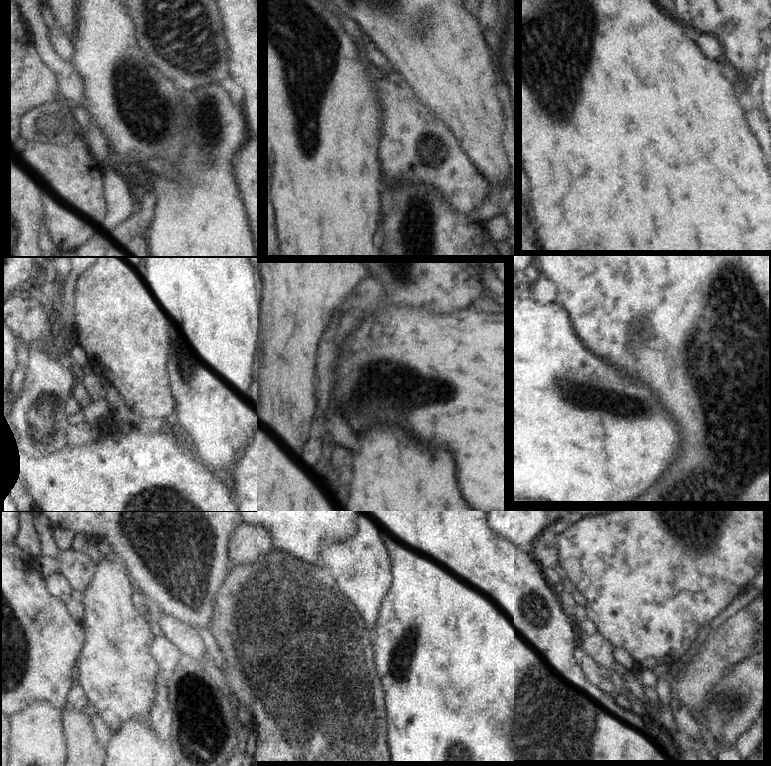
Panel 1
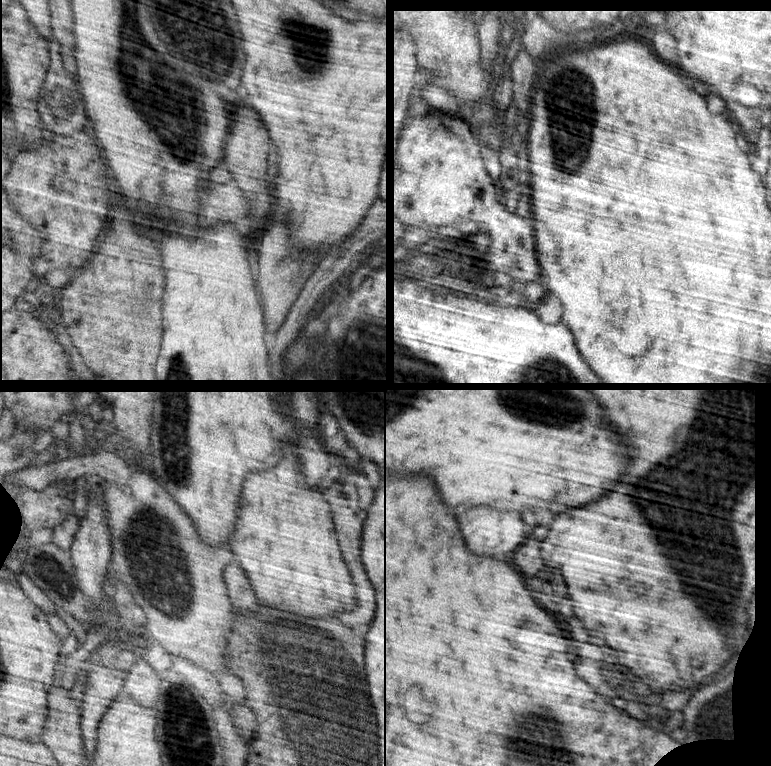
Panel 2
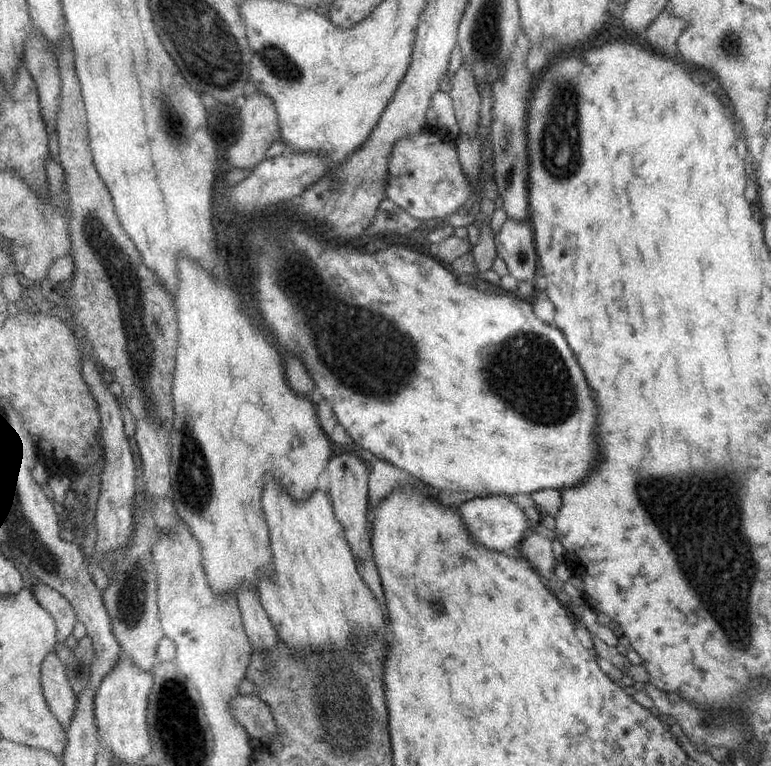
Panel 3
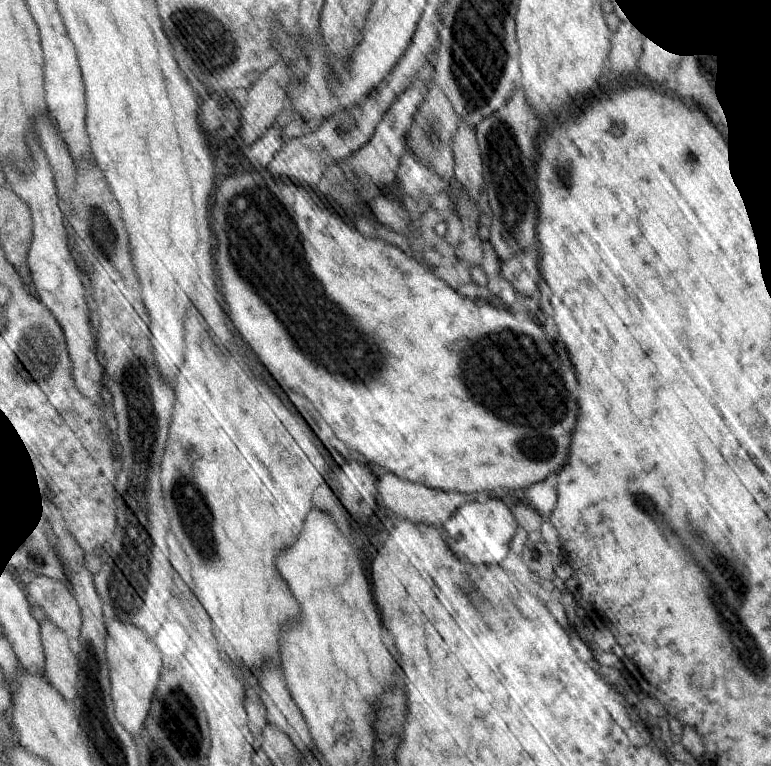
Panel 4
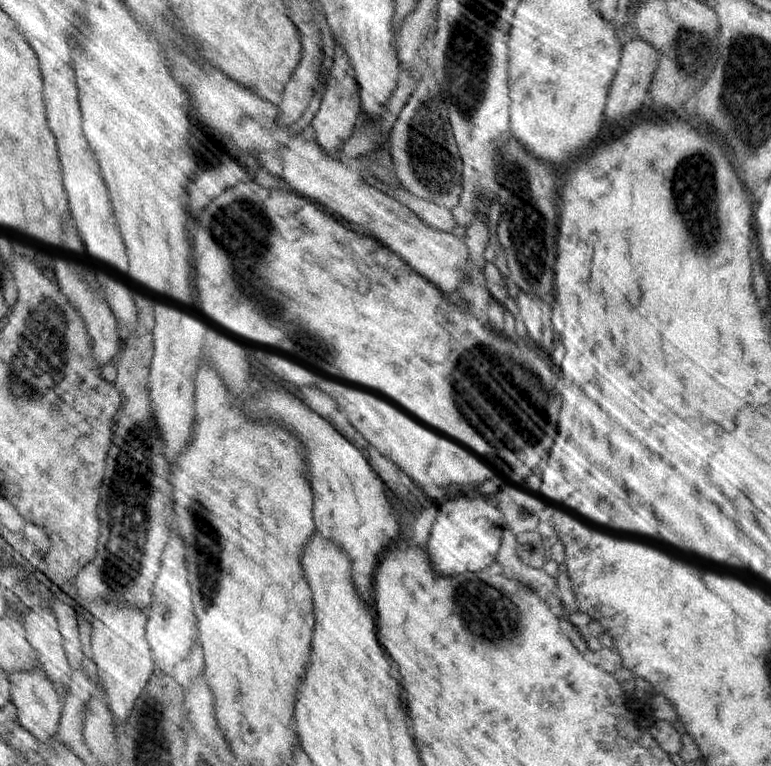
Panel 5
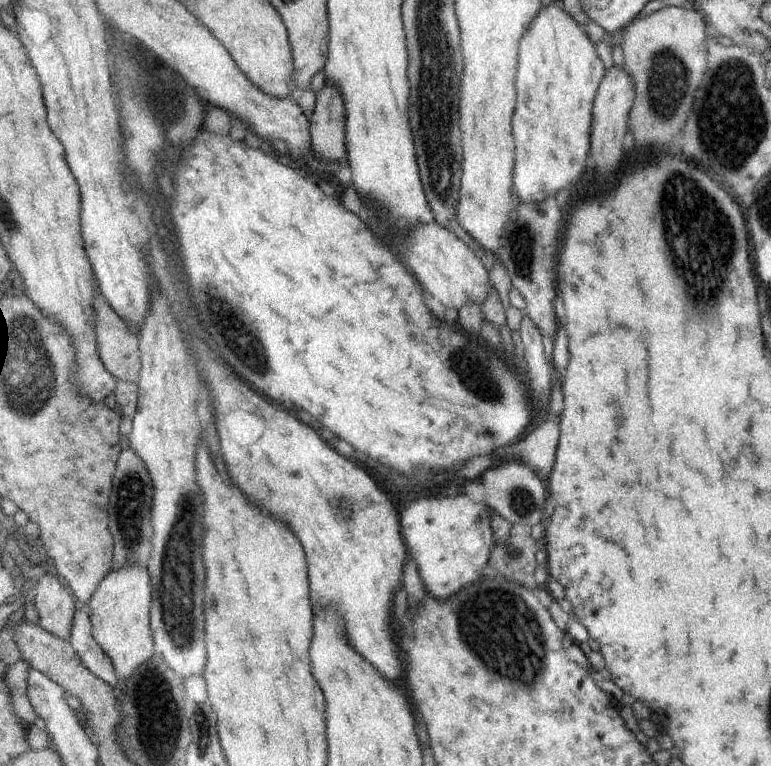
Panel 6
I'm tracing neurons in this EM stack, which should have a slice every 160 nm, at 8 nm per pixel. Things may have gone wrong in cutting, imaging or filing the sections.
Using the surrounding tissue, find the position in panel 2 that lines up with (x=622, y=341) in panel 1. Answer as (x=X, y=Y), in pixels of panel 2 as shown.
(x=633, y=353)

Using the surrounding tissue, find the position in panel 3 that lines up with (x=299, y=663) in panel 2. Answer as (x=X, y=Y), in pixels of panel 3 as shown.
(x=301, y=654)

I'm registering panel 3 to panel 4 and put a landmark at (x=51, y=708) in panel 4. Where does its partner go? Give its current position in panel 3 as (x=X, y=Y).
(x=37, y=707)

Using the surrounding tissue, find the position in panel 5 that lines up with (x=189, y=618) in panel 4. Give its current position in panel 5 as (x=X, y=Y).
(x=186, y=617)

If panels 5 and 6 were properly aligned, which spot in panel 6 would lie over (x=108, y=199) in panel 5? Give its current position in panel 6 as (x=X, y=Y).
(x=108, y=179)

